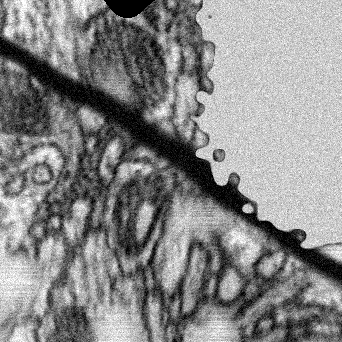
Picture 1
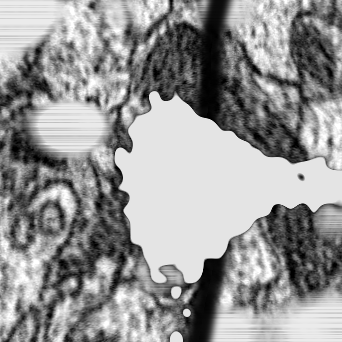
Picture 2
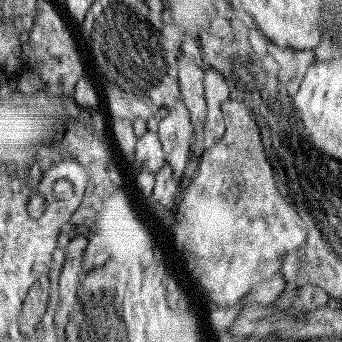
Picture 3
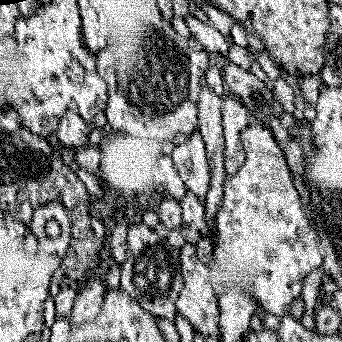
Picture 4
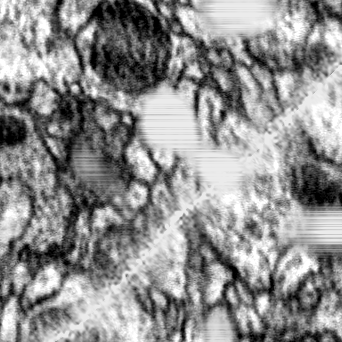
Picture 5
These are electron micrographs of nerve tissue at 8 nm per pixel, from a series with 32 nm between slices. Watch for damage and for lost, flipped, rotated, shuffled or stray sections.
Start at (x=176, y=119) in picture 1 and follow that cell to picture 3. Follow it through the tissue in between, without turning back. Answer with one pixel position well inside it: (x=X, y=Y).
(x=191, y=83)

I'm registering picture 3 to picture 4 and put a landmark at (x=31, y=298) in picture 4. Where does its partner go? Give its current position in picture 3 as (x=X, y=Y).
(x=37, y=252)

